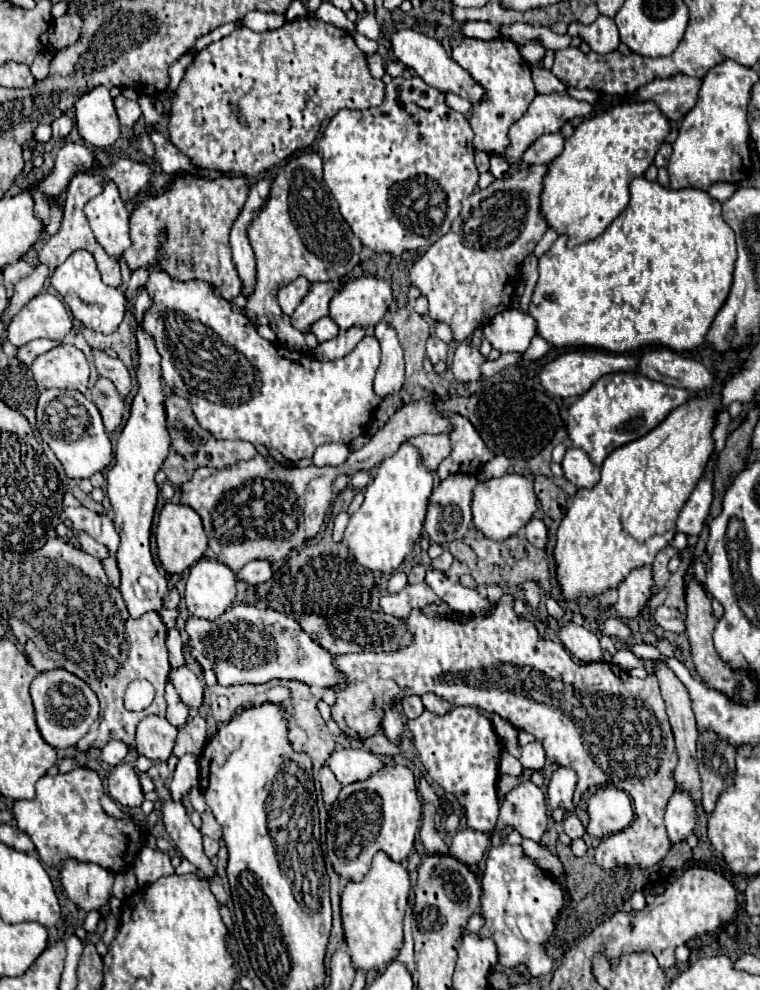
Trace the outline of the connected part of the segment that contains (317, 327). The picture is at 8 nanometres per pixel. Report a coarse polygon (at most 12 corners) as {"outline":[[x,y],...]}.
{"outline":[[324,316],[312,324],[310,332],[318,342],[338,336],[338,326]]}

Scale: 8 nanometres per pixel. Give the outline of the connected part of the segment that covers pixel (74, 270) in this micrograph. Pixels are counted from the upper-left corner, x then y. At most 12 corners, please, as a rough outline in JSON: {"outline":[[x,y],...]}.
{"outline":[[76,250],[52,286],[86,328],[112,334],[124,294],[102,282],[90,252]]}

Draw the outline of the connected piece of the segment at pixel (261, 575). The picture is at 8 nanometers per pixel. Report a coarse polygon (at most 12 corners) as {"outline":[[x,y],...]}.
{"outline":[[252,560],[238,580],[260,584],[272,576],[270,560]]}

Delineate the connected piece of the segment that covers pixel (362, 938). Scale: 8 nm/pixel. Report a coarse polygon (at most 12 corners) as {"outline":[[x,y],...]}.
{"outline":[[384,852],[340,908],[352,966],[378,974],[404,936],[410,878]]}

